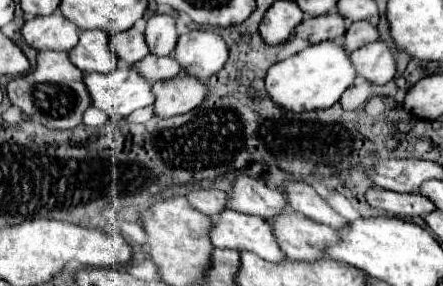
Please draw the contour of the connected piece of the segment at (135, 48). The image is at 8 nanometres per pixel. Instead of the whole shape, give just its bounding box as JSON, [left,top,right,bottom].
[109,28,149,64]

